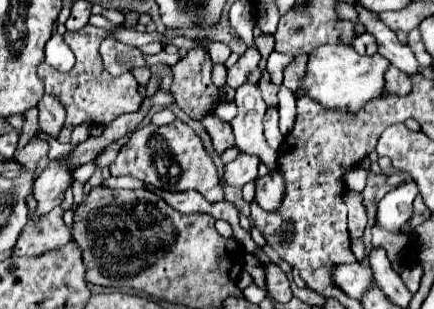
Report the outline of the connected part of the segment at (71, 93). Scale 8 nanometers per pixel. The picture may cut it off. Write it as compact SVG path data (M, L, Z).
M91 24L83 26L77 32L65 32L63 40L67 42L67 46L71 48L71 52L75 54L77 62L73 66L71 72L57 72L55 68L47 66L45 62L39 64L37 68L37 76L43 80L45 84L45 92L55 96L67 110L67 122L63 126L63 132L59 136L59 142L69 142L71 132L79 126L79 124L89 124L89 126L107 126L111 120L115 120L121 114L127 112L137 112L143 98L139 96L139 84L135 82L135 78L131 74L113 78L105 72L105 68L101 68L101 56L99 56L99 44L105 38L113 38L113 32L107 28L95 28Z

